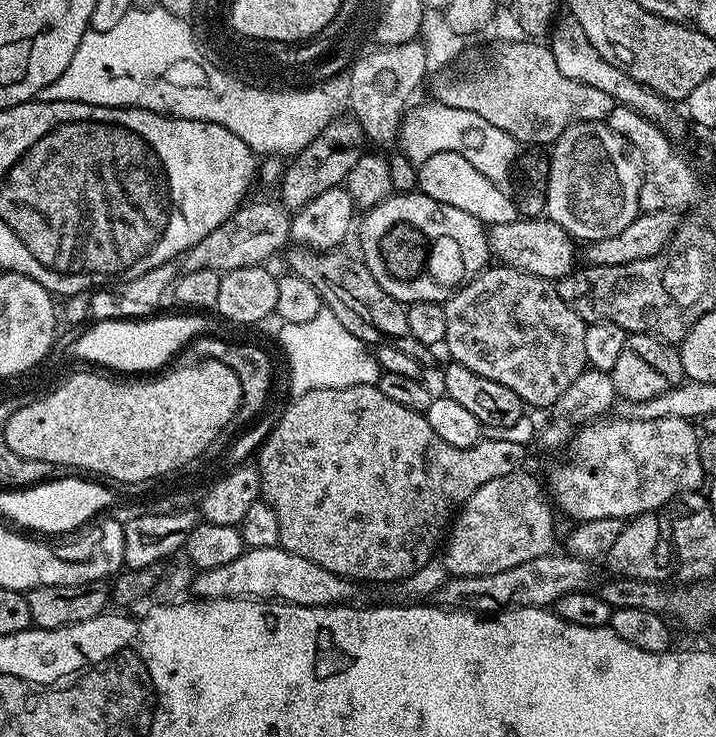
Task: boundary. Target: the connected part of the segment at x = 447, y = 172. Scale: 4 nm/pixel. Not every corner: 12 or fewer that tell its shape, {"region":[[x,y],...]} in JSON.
{"region":[[430,154],[415,187],[486,226],[514,222],[515,199],[462,154]]}

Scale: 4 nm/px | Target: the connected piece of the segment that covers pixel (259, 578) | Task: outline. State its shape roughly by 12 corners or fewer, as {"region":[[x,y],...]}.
{"region":[[279,548],[197,571],[201,600],[340,606],[353,581]]}

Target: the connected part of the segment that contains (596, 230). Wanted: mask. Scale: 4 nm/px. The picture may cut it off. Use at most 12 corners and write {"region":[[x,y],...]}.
{"region":[[604,122],[550,148],[547,219],[577,241],[640,215],[644,159]]}

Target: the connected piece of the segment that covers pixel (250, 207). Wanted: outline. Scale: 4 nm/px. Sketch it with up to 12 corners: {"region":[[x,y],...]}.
{"region":[[245,203],[182,257],[183,271],[267,265],[289,247],[283,203]]}

